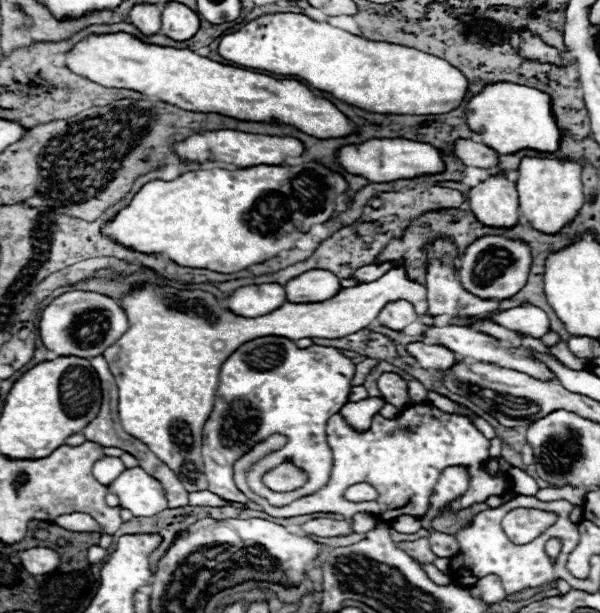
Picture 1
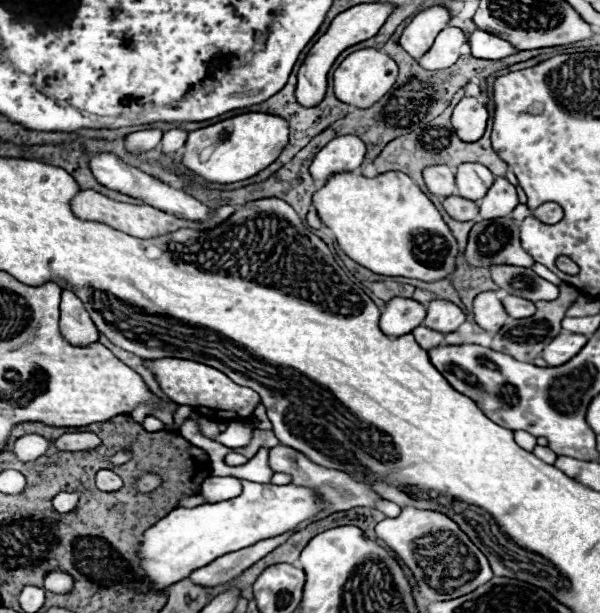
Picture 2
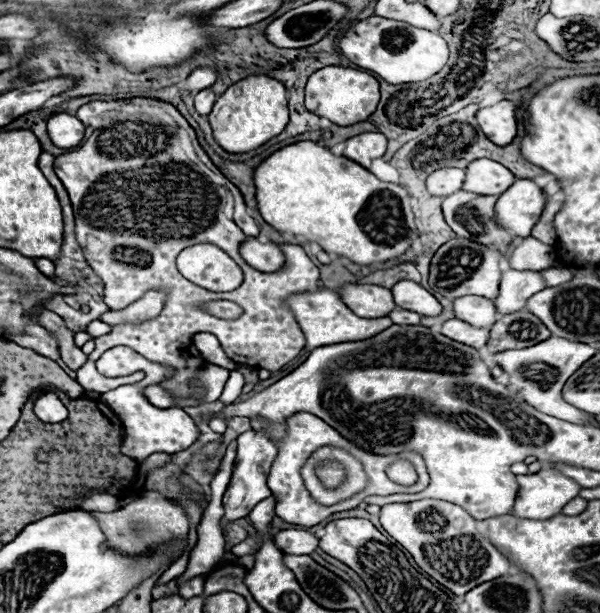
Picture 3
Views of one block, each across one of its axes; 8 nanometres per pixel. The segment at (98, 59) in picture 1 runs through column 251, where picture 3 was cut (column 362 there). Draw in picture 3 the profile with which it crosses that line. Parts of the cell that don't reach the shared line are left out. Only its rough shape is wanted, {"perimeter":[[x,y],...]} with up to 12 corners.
{"perimeter":[[354,68],[310,74],[306,108],[338,126],[374,114],[380,84]]}

